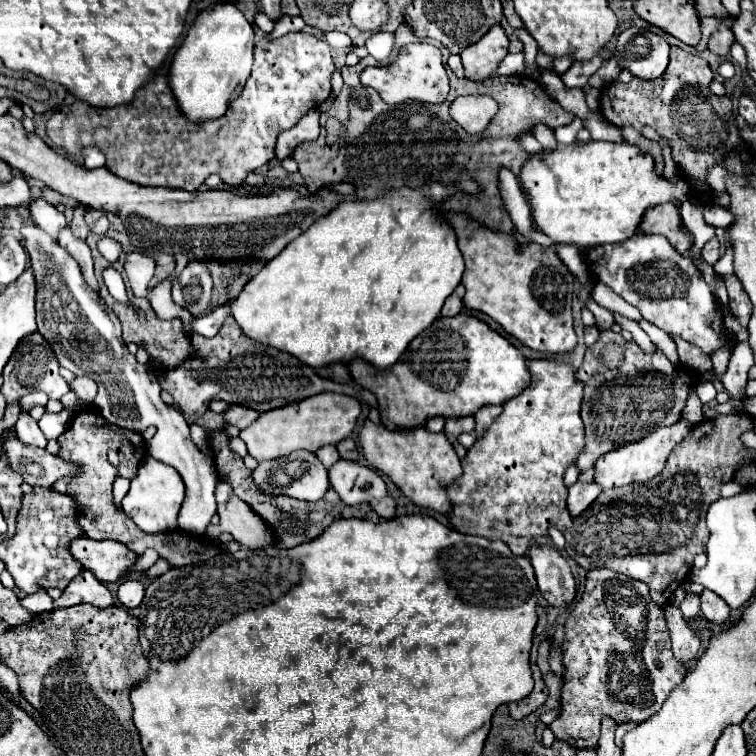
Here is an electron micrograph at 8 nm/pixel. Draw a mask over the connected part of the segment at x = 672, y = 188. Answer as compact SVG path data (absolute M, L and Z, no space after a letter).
M573 142L573 144L557 144L555 150L543 150L543 154L531 154L533 158L523 164L519 172L519 186L531 206L531 218L539 232L549 236L555 244L571 244L571 246L601 246L623 242L631 238L641 222L643 212L649 206L657 206L663 202L677 199L684 202L689 199L690 186L684 179L676 183L667 182L663 176L657 176L653 170L653 158L643 154L633 144L613 144L613 142Z

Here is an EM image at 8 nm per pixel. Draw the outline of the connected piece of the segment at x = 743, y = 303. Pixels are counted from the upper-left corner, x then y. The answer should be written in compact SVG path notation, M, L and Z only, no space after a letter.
M733 274L723 276L723 282L725 282L725 288L729 292L729 308L731 308L731 312L739 318L741 326L747 326L747 322L751 318L751 302L747 298L747 292L743 290L739 278L735 278Z

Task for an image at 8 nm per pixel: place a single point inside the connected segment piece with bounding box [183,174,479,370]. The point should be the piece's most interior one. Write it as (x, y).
(362, 282)

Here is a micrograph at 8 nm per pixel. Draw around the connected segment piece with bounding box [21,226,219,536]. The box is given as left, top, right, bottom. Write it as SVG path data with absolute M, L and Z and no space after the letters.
M23 226L27 252L35 270L37 282L37 324L39 334L55 350L63 368L75 376L89 376L97 382L99 392L95 406L101 416L117 426L133 428L133 424L155 424L157 434L149 440L149 454L169 466L173 466L185 482L185 500L179 512L179 528L191 536L201 536L215 514L215 484L219 480L215 462L203 454L189 436L189 424L179 410L167 406L161 400L161 386L157 376L137 364L121 340L119 318L105 306L105 302L85 284L77 262L43 230L37 226Z

